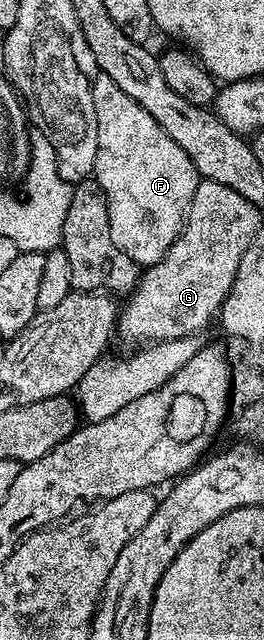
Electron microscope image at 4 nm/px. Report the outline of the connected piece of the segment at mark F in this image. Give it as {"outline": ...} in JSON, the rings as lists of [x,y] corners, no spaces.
{"outline":[[[97,72],[92,82],[92,94],[94,95],[94,115],[98,115],[98,155],[94,180],[102,187],[108,204],[110,215],[110,236],[114,243],[134,259],[134,263],[141,267],[156,265],[170,251],[174,239],[184,230],[184,217],[188,213],[190,203],[194,199],[194,191],[202,180],[196,172],[194,163],[190,163],[190,155],[154,123],[154,115],[150,111],[142,111],[114,79],[106,74]]]}

